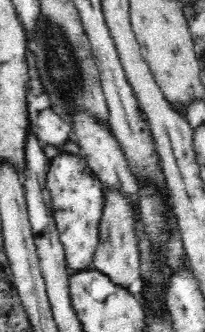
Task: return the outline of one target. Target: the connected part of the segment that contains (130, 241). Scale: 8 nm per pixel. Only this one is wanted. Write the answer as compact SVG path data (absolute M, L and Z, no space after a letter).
M103 188L105 208L102 210L100 226L98 226L99 242L93 256L92 268L102 274L117 286L138 293L140 290L140 259L139 244L135 235L135 211L129 198L119 190Z

